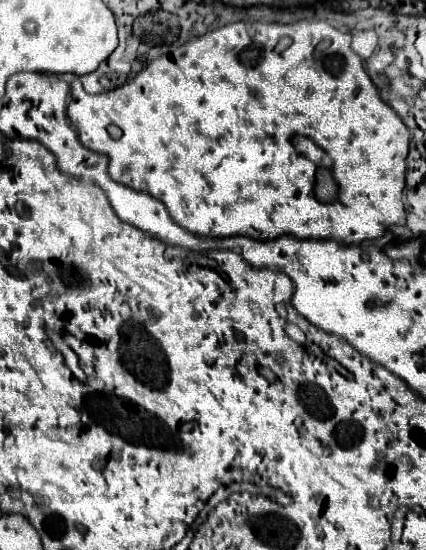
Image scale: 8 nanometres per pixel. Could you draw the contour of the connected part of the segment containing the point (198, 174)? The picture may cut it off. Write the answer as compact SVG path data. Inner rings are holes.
M239 21L229 23L225 27L213 29L211 33L205 33L203 37L195 37L181 47L173 49L171 53L157 57L151 61L143 73L135 75L133 81L127 81L125 85L105 91L99 95L91 95L83 89L81 81L75 79L71 83L71 101L67 105L67 119L75 127L81 143L91 149L105 153L109 157L109 175L143 193L149 193L151 197L165 203L171 219L179 223L189 233L201 235L201 237L233 237L243 235L251 239L273 239L279 235L295 235L301 239L313 237L313 239L333 239L343 245L377 239L383 235L383 231L389 225L401 225L407 219L407 211L403 205L403 189L405 189L405 169L407 169L407 151L409 151L409 131L399 119L399 115L379 97L377 87L365 73L361 65L361 57L351 51L351 35L343 33L335 27L331 27L327 21L297 21L297 23L261 23L261 21ZM115 123L123 129L121 139L111 139L107 133L107 125ZM317 169L331 169L333 179L339 187L337 199L331 203L321 203L315 197L315 173ZM295 205L299 205L303 219L309 221L295 221Z

